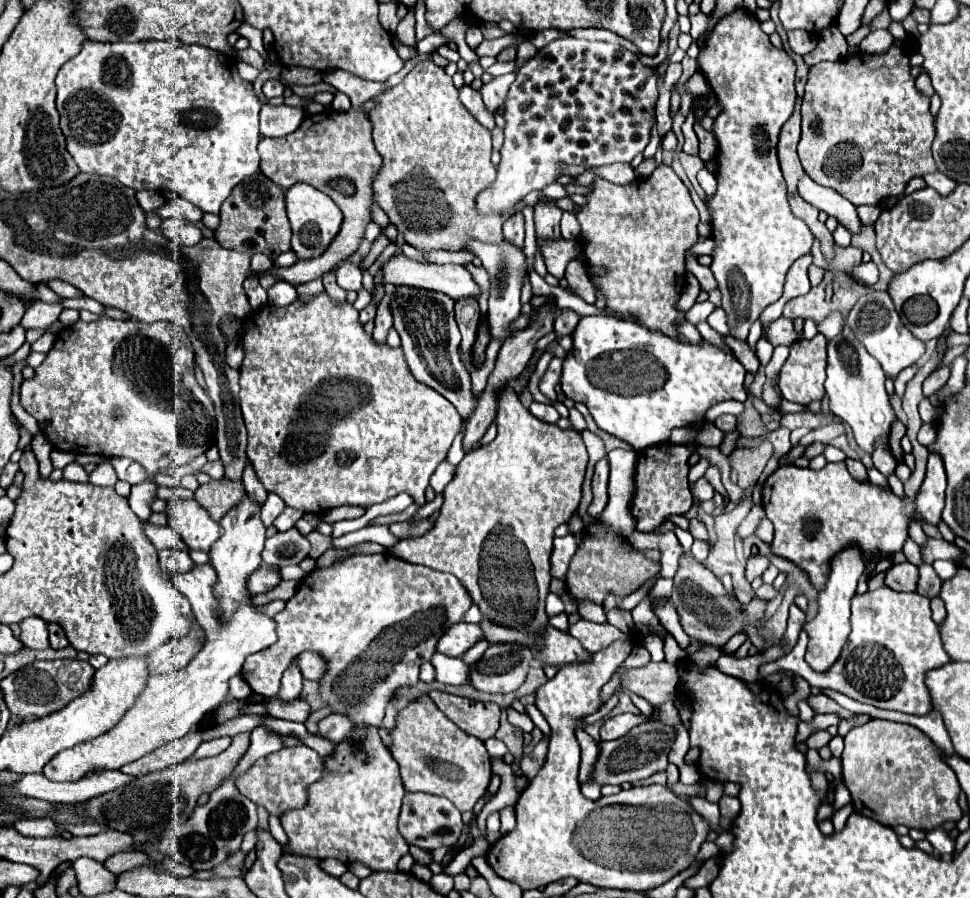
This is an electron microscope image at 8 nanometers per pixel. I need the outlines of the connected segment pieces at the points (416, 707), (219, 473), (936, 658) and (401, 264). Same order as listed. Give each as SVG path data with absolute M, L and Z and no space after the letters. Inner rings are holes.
M421 695L411 701L397 717L397 727L391 731L391 755L401 767L403 785L407 791L423 791L447 797L459 811L471 811L485 795L491 781L491 757L481 739L475 739L449 721L437 705Z
M215 461L215 463L205 463L199 471L207 473L213 481L223 479L223 465L221 465L221 461Z
M889 587L867 591L865 595L855 595L851 599L851 635L843 647L839 659L827 673L811 673L807 683L811 687L829 687L835 689L859 703L867 703L879 709L901 711L909 715L927 715L933 709L929 689L925 685L925 675L931 669L939 669L951 659L943 651L939 627L931 619L929 599L919 593L897 593Z
M395 255L383 265L383 273L385 273L383 283L395 283L395 285L409 285L409 287L423 287L423 289L431 289L431 291L441 291L455 301L469 299L469 297L479 299L479 295L481 295L479 285L473 281L471 273L461 265L433 265L433 263L423 265L423 263L407 259L405 255Z

